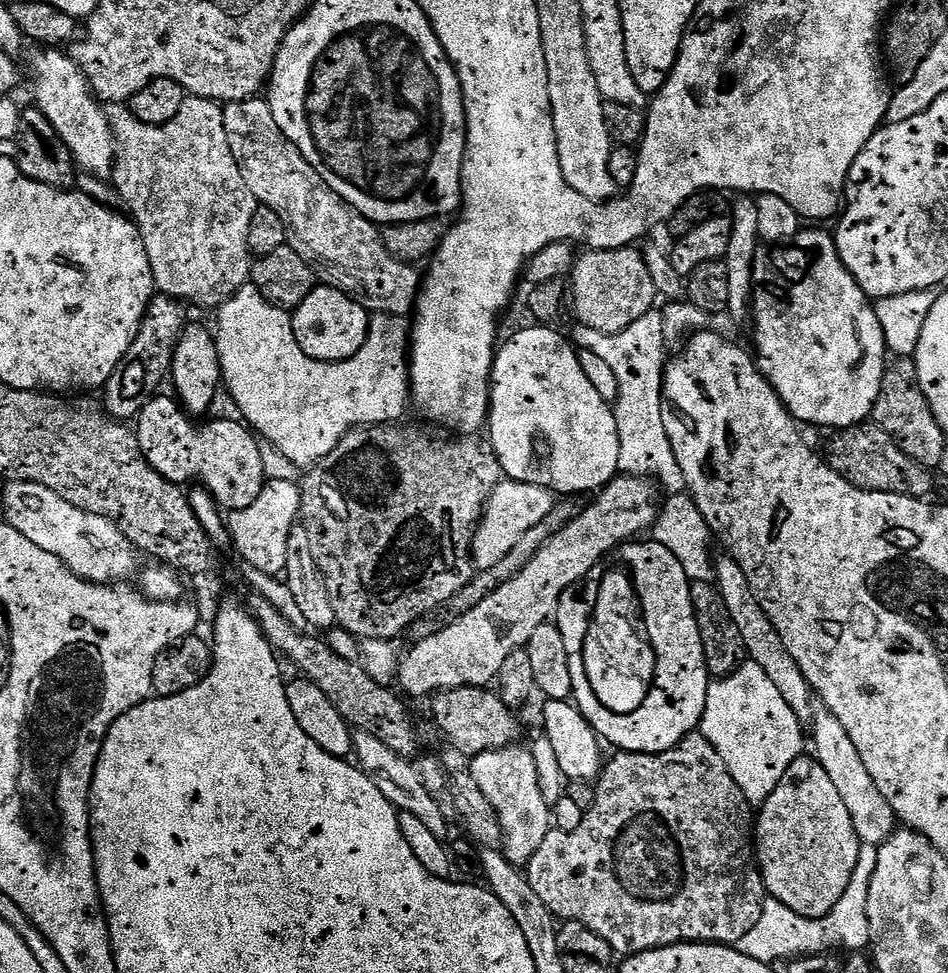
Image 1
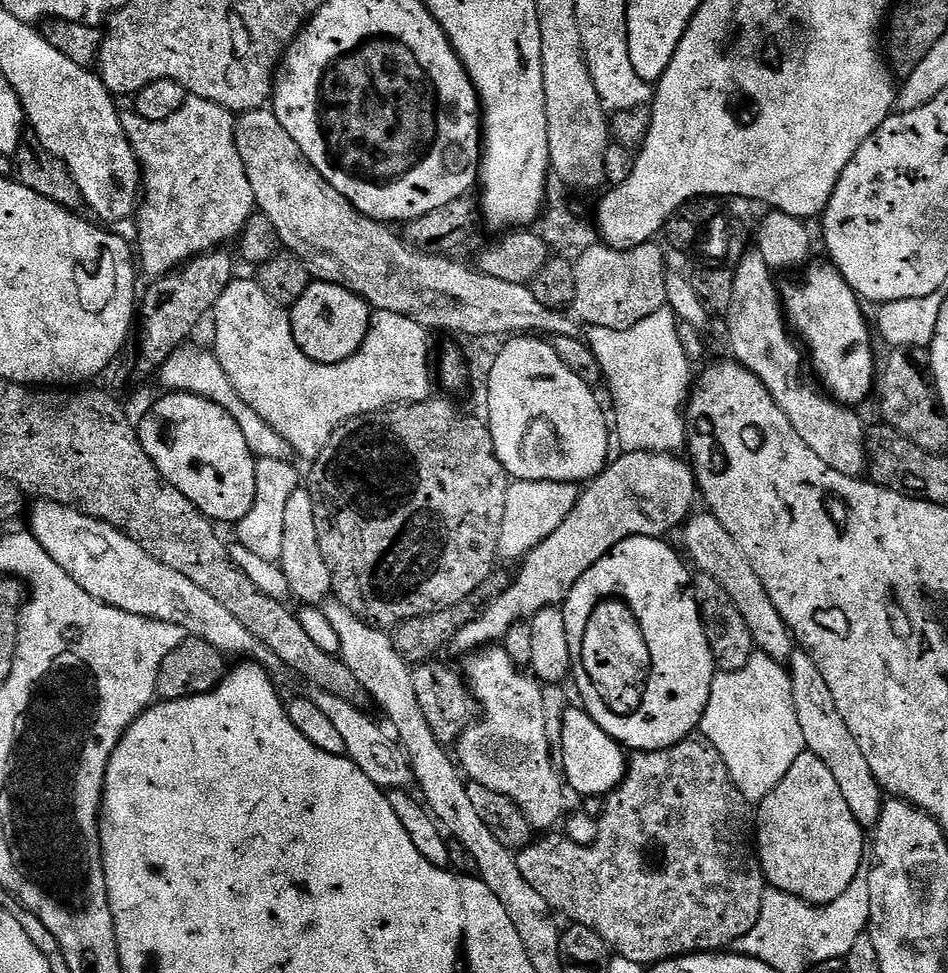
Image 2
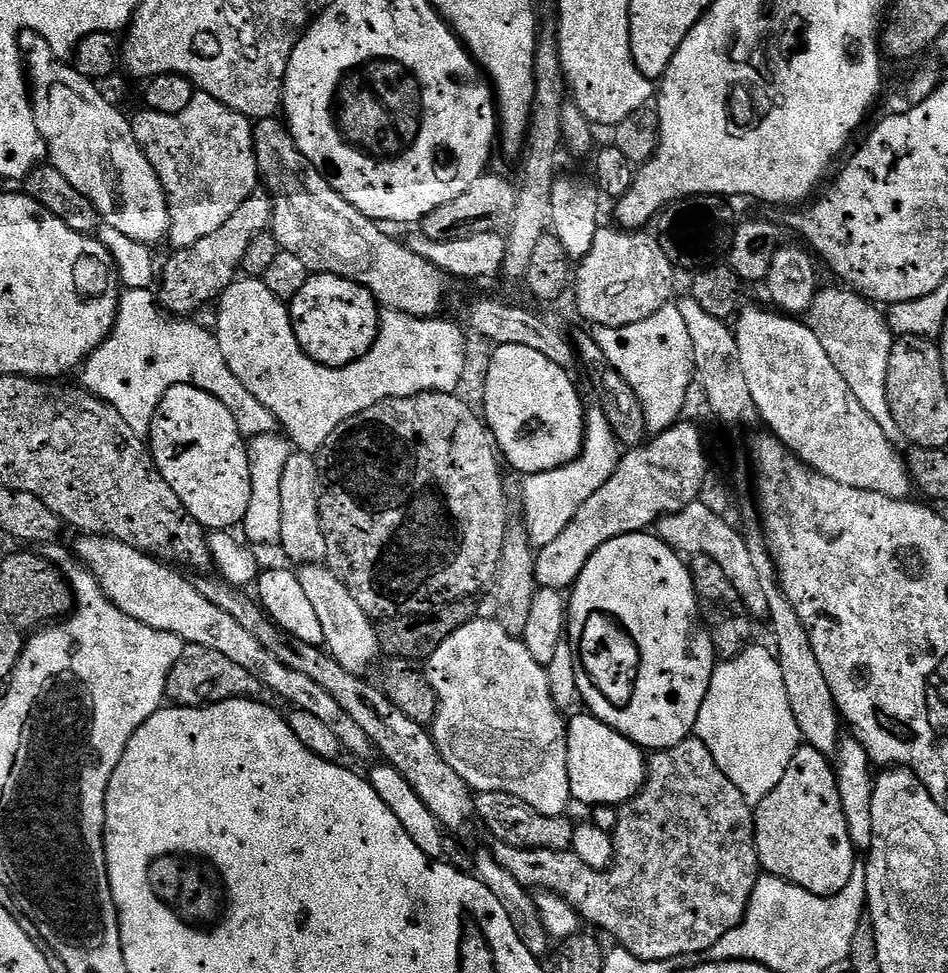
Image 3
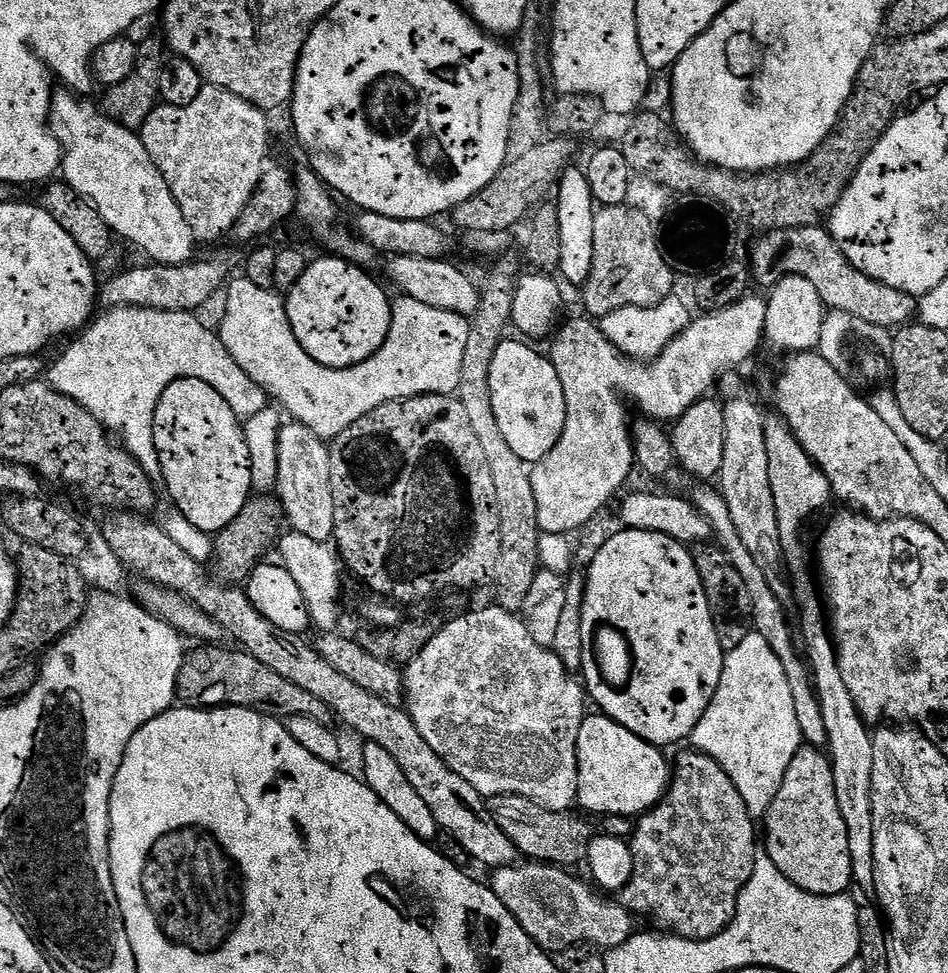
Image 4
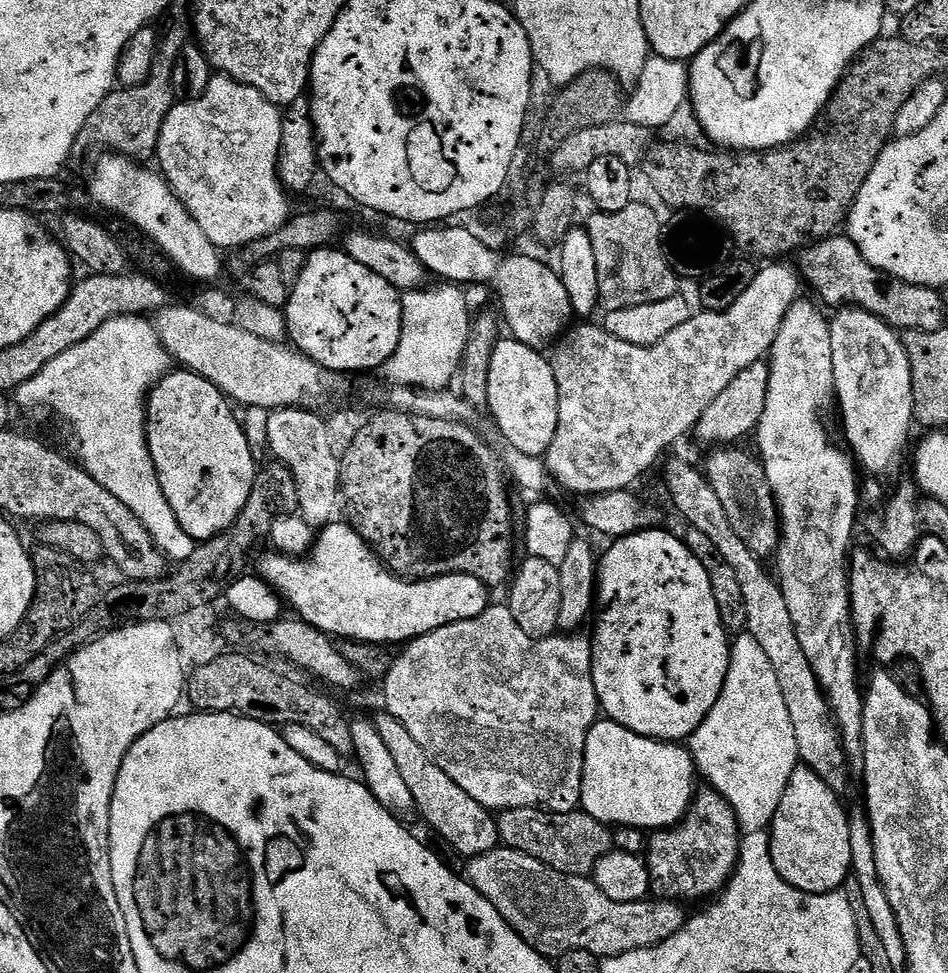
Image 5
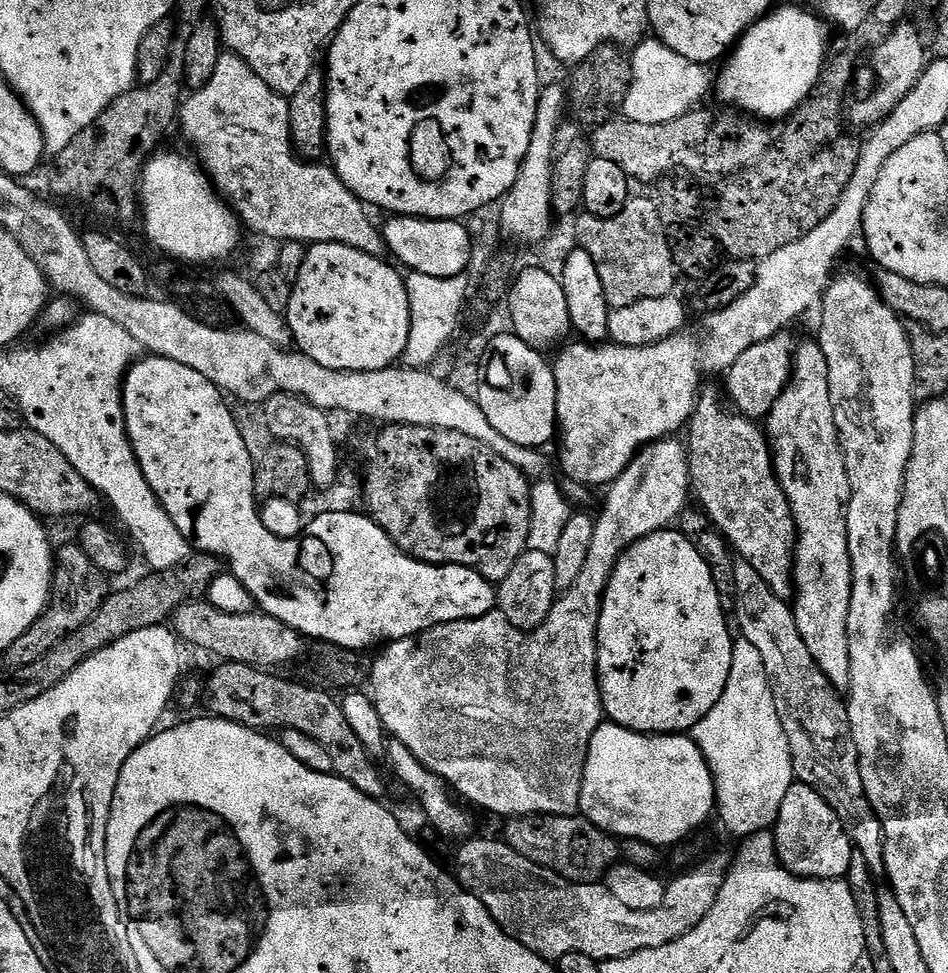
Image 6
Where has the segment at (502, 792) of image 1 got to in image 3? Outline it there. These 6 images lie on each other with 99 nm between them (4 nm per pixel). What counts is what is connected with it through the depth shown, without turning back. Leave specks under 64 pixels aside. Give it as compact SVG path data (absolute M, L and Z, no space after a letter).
M473 618L466 626L454 630L454 634L450 634L450 638L446 638L446 642L442 642L442 646L438 646L438 650L434 650L434 654L426 661L426 675L432 684L432 689L436 691L438 701L436 718L430 725L432 741L435 742L436 748L442 754L445 762L463 778L469 788L477 793L505 792L506 794L514 794L518 798L522 798L522 802L534 806L534 810L538 810L542 814L547 816L565 815L569 811L568 804L573 803L570 774L568 773L568 726L565 713L554 702L554 694L550 692L547 667L540 664L534 658L534 654L530 654L530 650L526 650L523 639L516 639L505 632L497 619L480 619Z

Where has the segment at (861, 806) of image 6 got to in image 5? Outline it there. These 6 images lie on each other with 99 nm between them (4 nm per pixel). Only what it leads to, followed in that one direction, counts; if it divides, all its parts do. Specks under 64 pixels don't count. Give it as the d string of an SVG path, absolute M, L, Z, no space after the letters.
M684 460L670 461L664 468L664 488L673 506L680 511L685 525L702 530L702 534L718 546L718 554L722 554L738 578L738 586L746 602L747 635L762 646L766 658L770 658L770 666L774 666L774 674L778 674L778 686L782 686L782 698L786 698L786 710L790 710L790 722L794 725L794 738L798 738L798 754L803 767L814 770L814 774L818 774L818 778L822 778L832 792L844 794L848 788L850 765L840 737L840 727L832 716L828 699L820 689L814 670L810 670L810 661L798 642L798 634L794 634L794 622L790 622L790 609L786 606L786 598L782 598L779 583L769 569L767 572L760 565L763 564L761 557L755 556L750 546L738 538L734 526L730 526L730 518L726 518L726 508L697 465L695 468Z

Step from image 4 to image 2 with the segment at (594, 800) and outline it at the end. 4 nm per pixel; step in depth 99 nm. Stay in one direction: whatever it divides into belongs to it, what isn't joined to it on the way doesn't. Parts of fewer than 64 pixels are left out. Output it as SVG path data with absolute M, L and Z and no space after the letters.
M570 706L564 712L562 738L558 741L558 760L562 765L562 776L567 787L571 791L573 788L578 794L577 797L580 798L585 796L607 797L608 793L614 791L624 780L626 771L625 749L617 744L614 738L610 738L610 734L606 734L606 730L602 730L602 726L598 726L598 722L594 722L594 718L590 718L590 714L580 706Z

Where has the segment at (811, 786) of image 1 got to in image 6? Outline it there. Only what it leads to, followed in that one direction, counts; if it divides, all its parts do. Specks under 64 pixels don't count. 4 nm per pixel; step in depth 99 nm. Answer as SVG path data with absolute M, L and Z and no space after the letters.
M794 782L782 798L782 810L774 825L776 856L781 866L805 880L842 880L850 870L853 847L838 814L830 810L826 798L810 786Z

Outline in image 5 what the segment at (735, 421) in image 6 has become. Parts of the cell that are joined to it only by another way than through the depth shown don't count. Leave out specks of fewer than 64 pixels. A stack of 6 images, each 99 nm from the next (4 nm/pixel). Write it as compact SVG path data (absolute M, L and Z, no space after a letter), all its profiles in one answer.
M720 446L708 456L708 461L702 464L702 471L714 488L714 494L726 508L726 518L730 518L730 526L750 546L755 556L772 558L780 547L780 521L776 514L776 500L768 485L764 473L764 465L751 451L743 452L740 446Z

